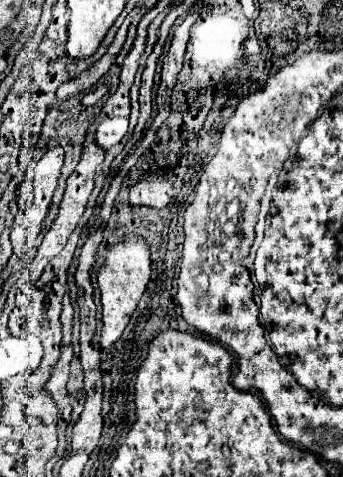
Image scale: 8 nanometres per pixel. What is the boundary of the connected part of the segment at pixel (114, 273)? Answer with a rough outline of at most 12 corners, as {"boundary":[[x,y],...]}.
{"boundary":[[129,237],[99,268],[101,345],[125,331],[151,280],[147,243]]}

